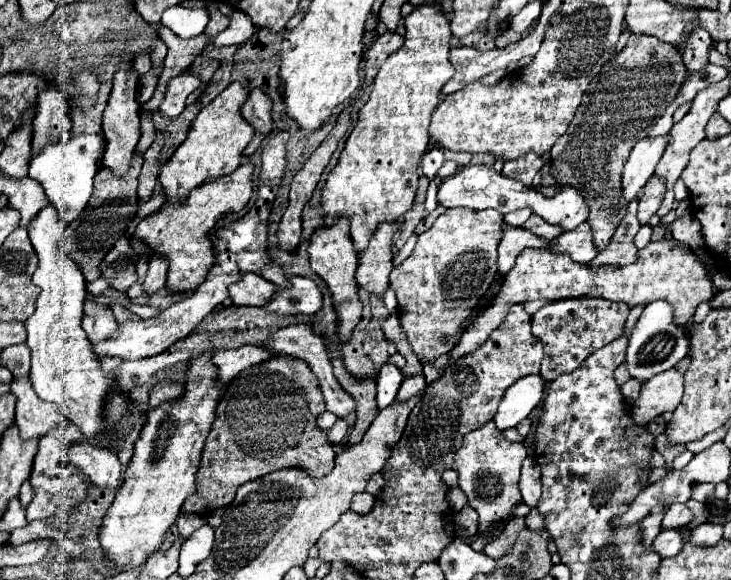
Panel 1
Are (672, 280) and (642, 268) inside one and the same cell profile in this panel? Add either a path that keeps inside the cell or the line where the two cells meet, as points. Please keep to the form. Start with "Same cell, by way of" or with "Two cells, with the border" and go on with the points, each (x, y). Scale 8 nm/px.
Same cell, by way of (665, 285)

